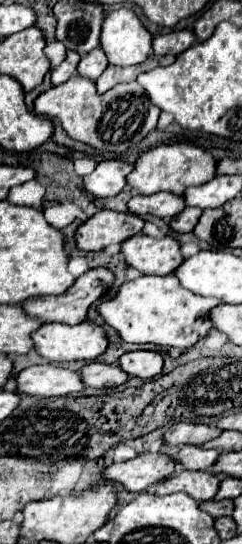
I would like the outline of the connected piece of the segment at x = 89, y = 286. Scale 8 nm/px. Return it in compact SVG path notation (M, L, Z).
M104 267L90 269L78 277L70 291L56 297L30 297L22 303L22 307L30 317L36 317L42 323L60 321L66 325L76 325L86 319L90 305L100 299L104 291L114 285L114 281L116 277L112 271Z

